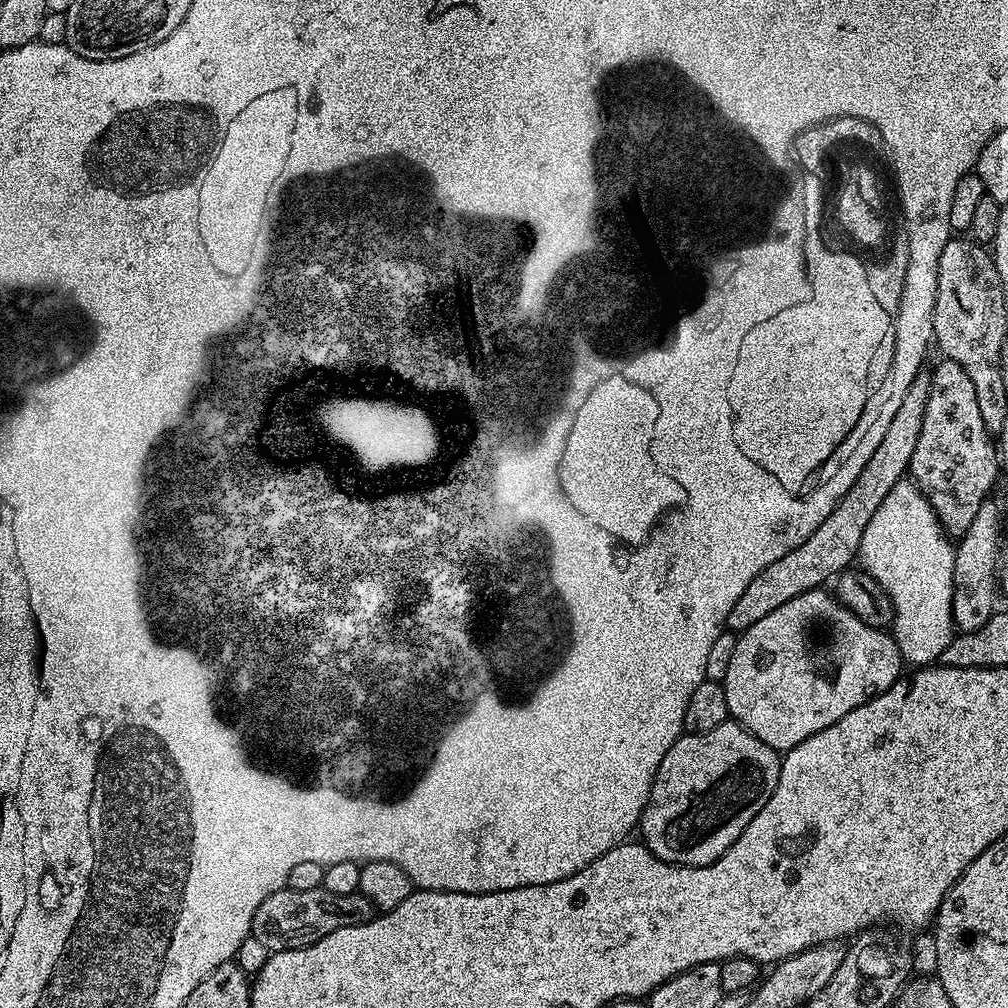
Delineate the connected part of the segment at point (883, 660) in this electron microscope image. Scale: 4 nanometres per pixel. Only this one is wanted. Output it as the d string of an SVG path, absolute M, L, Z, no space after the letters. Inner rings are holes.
M819 587L806 594L798 594L798 598L790 598L790 602L778 606L778 610L770 610L770 614L766 614L766 618L754 622L754 626L750 626L744 632L739 633L736 636L733 658L730 659L729 669L726 670L726 676L723 680L729 717L735 723L743 726L747 732L754 734L754 738L766 742L766 746L775 748L780 754L789 752L794 746L798 746L798 742L806 742L806 738L810 738L810 734L818 734L818 730L826 730L826 726L834 726L834 722L838 722L838 718L842 718L842 714L850 714L850 710L854 710L870 698L890 690L890 686L894 686L894 682L901 679L902 676L902 672L900 672L902 657L896 641L892 639L891 635L883 628L875 628L862 622L845 604L841 604L831 591L824 591L828 590Z

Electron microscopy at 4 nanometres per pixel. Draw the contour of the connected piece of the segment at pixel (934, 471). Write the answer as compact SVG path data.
M941 359L939 363L931 369L926 419L922 421L918 450L914 450L908 471L912 483L928 498L945 532L949 537L959 538L966 534L966 526L974 522L978 506L993 495L1000 466L996 445L990 442L988 427L982 422L982 414L978 414L978 397L966 370L952 360Z

